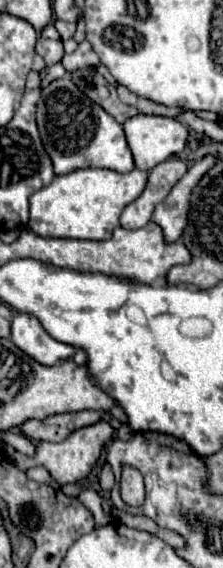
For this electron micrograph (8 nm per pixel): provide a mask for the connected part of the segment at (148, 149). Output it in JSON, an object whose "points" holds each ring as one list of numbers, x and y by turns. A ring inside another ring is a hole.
{"points":[[137,114,123,122,135,168,151,170,187,144,187,128,175,118]]}

